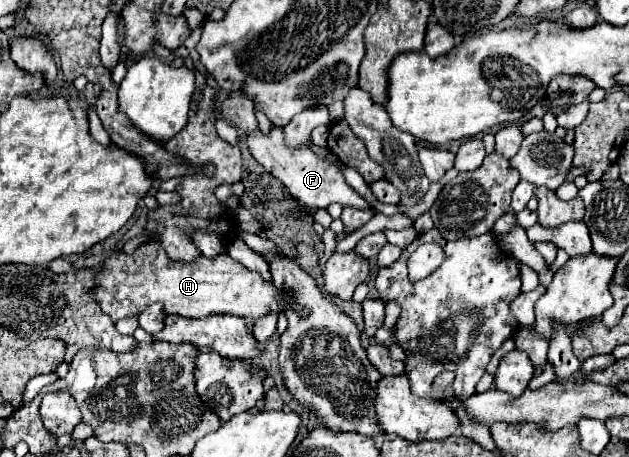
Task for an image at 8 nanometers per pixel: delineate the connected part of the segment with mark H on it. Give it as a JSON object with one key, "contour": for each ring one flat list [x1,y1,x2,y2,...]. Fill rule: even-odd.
{"contour":[[157,241,141,243,133,255,127,255,123,249,109,255,99,269,99,277,95,277,91,297,99,301,103,313,107,313,115,323,123,317,141,313,153,303,161,303,167,315,175,313,181,317,229,313,235,317,255,319,269,311,279,313,285,309,285,295,273,283,263,281,259,273,245,269,227,253,217,257,197,257,193,263,181,263,171,261]]}

